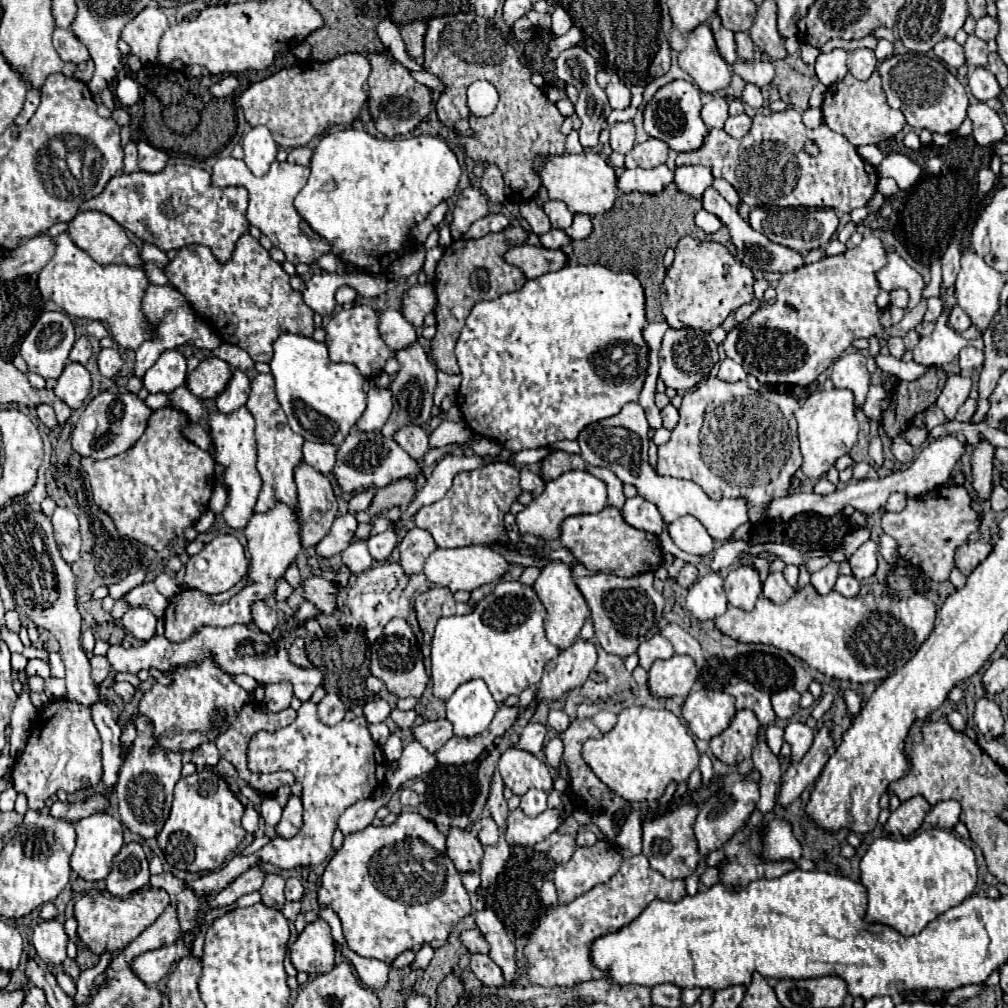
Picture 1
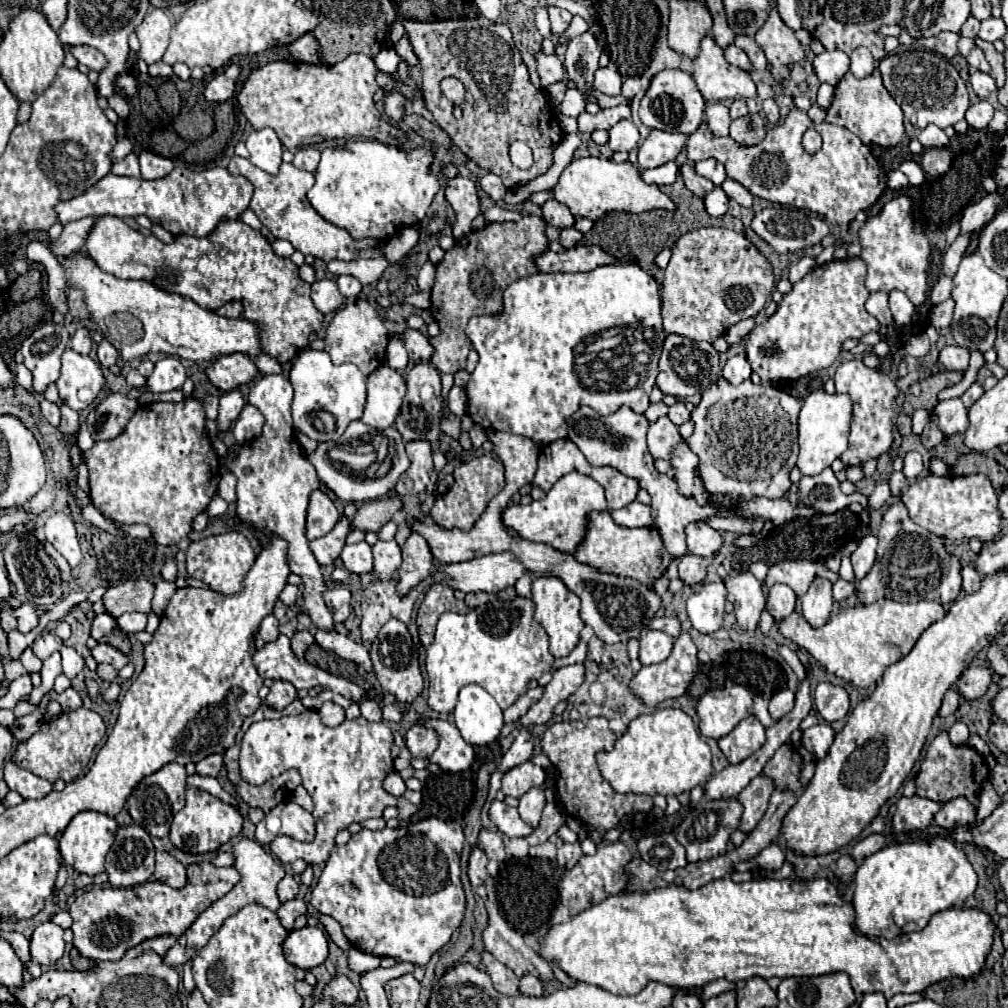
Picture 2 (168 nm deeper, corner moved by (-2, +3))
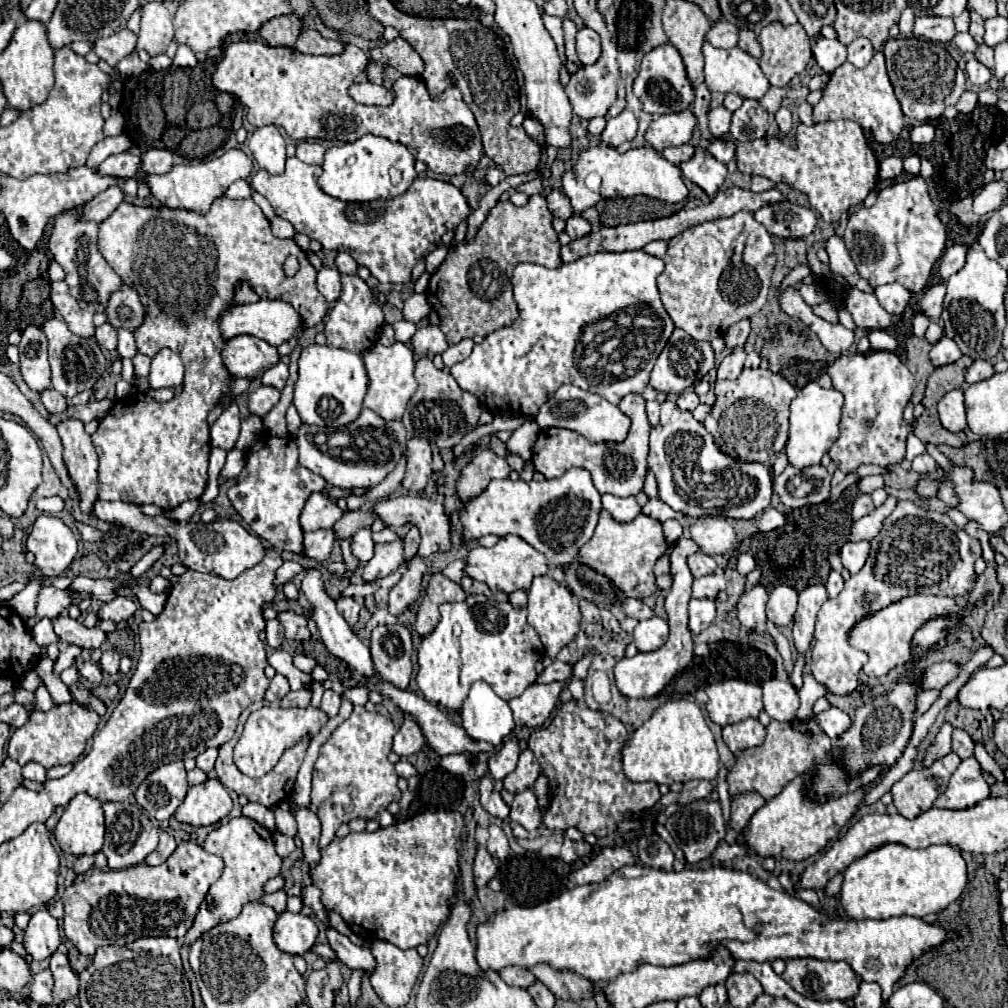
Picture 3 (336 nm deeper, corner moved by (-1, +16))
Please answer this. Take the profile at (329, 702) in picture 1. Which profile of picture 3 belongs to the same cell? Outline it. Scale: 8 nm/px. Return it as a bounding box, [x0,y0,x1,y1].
[322,690,340,718]

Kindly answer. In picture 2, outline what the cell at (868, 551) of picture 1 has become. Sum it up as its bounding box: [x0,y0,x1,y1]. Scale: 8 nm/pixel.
[851,535,877,579]

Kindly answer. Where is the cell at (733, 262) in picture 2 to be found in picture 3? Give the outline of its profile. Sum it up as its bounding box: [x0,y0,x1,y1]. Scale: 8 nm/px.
[658,210,776,342]

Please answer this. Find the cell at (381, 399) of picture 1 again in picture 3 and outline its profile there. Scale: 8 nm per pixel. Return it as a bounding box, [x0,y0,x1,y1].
[364,342,416,420]

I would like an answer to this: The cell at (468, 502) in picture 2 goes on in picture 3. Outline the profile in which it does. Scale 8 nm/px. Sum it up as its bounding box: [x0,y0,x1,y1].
[456,448,510,500]

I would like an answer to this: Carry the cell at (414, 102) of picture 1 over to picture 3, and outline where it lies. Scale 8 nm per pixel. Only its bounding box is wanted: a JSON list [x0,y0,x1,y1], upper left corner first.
[350,81,394,106]

